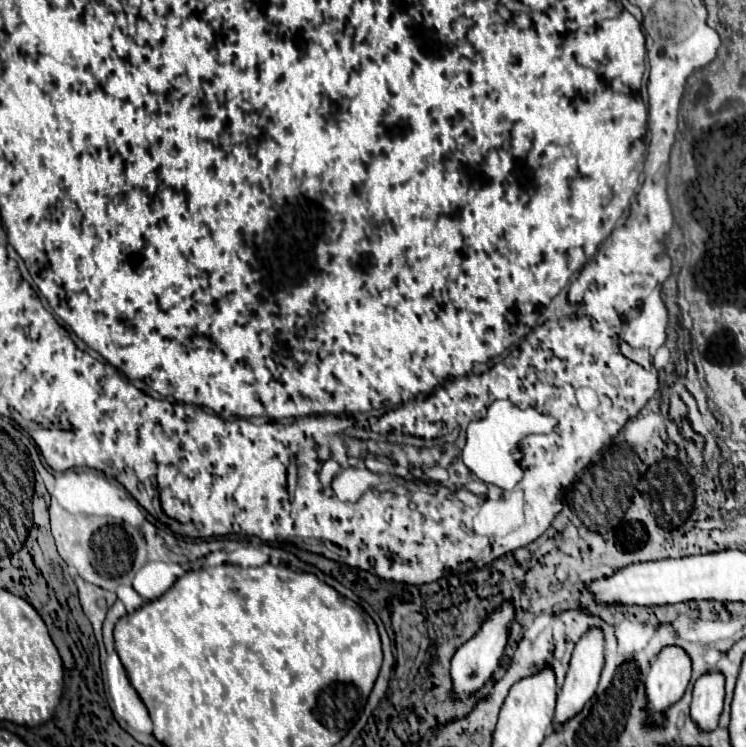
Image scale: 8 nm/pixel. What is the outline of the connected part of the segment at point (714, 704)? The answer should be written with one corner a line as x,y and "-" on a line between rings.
706,672
700,680
696,680
690,714
698,728
714,730
718,726
724,702
724,684
726,680
722,672

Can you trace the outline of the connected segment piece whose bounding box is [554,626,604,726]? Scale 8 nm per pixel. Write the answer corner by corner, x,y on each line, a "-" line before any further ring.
594,626
594,628
588,628
588,632
578,640
578,644
576,644
576,648
572,652
572,660
570,660
570,668
568,668
568,674
566,674
566,682
564,682
562,690
558,692
554,726
560,726
566,720
570,720
572,716
576,716
582,710
582,706
594,696
602,666
604,666
604,632
602,632
602,628

